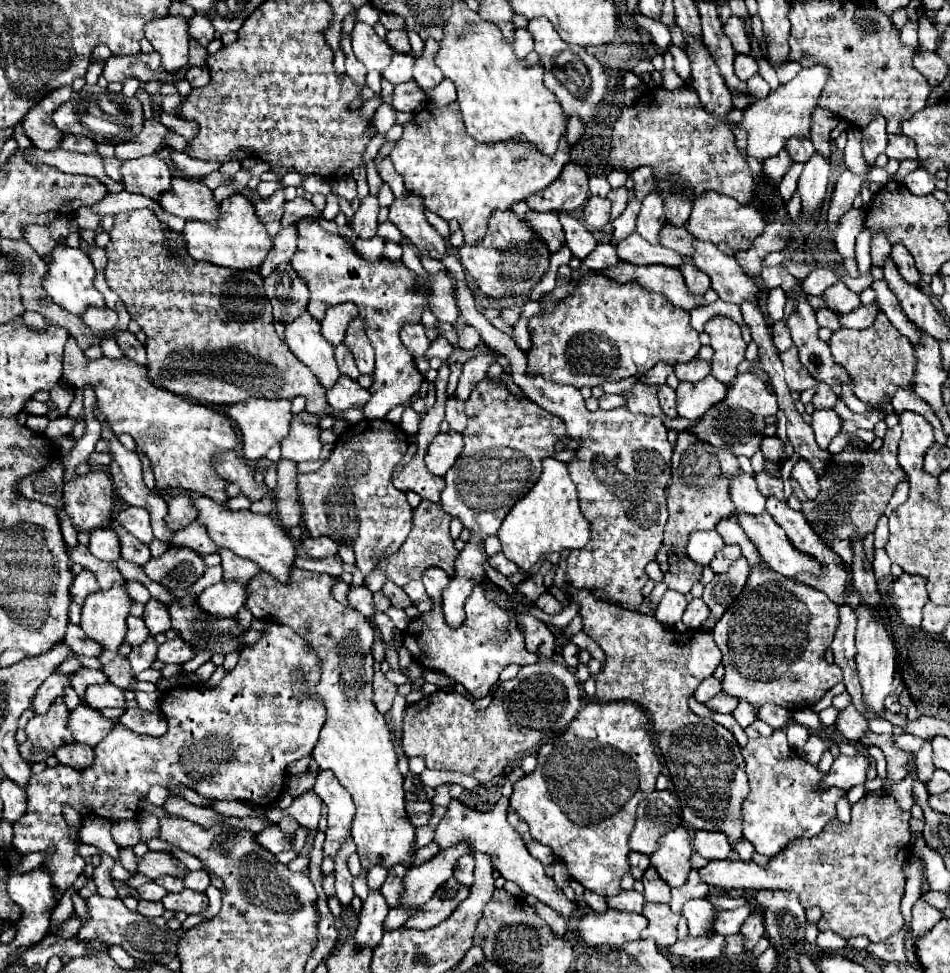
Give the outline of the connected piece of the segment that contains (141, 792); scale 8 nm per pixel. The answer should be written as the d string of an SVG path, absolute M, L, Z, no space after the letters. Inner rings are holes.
M268 622L258 644L246 646L240 652L240 660L232 672L226 672L222 684L216 690L196 688L196 686L178 686L170 688L160 698L160 710L166 716L168 730L160 738L138 736L128 730L124 724L114 724L112 732L94 748L94 762L86 770L74 770L72 766L58 764L54 768L46 768L40 774L32 774L28 780L28 808L20 820L14 824L12 850L18 856L44 852L54 848L42 862L42 870L52 876L52 886L56 890L56 900L76 882L76 878L84 870L84 858L78 854L80 836L70 834L70 826L64 818L62 806L68 804L80 814L80 824L88 818L104 818L112 824L134 820L138 814L138 802L148 794L150 786L160 784L168 788L170 796L178 796L180 786L188 786L196 790L200 796L210 800L240 800L248 804L256 804L260 808L268 808L278 802L284 792L286 770L294 760L300 760L312 752L316 746L318 734L326 720L324 702L316 696L314 684L320 680L320 662L316 660L316 652L312 652L310 644L304 642L292 628L276 622ZM300 670L304 674L304 682L308 692L294 694L292 692L292 674Z

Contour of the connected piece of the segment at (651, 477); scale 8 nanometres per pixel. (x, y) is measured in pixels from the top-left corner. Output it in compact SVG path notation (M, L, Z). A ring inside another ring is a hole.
M448 252L442 262L456 280L454 284L458 310L464 316L466 324L480 332L482 342L490 350L508 358L512 368L512 380L522 390L522 394L528 396L528 400L542 406L544 410L562 418L568 436L582 442L582 446L576 450L574 460L568 462L568 470L572 482L576 484L580 510L590 522L592 540L584 548L570 552L566 570L568 584L586 590L606 590L616 602L636 610L644 598L640 590L648 582L644 568L656 558L656 552L662 546L662 534L668 520L666 486L670 480L672 458L672 446L666 438L668 428L662 420L656 420L654 416L636 416L628 412L628 408L588 412L578 388L566 384L552 384L550 380L544 380L540 376L526 376L526 354L520 348L516 348L514 340L508 334L494 328L476 310L458 256Z

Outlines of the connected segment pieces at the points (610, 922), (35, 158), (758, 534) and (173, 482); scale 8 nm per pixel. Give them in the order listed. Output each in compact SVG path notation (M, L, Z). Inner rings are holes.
M606 910L602 914L588 912L578 924L578 934L588 946L622 946L632 940L640 940L640 932L648 920L642 914Z
M32 146L26 150L26 160L52 166L52 168L66 172L66 174L84 174L84 176L98 178L112 193L118 193L125 189L123 183L112 181L104 173L104 160L98 152L80 154L80 152L68 152L62 148L56 148L52 152L44 152L44 150Z
M734 512L732 518L742 526L742 530L752 540L764 562L778 574L794 578L798 572L808 572L808 574L824 572L824 568L816 560L792 548L790 540L786 538L786 532L772 520L768 512L756 516L746 512Z
M72 336L66 340L62 364L62 380L74 390L84 390L84 386L90 384L112 430L116 434L130 434L136 442L136 448L148 456L158 494L168 504L168 528L182 530L196 520L196 506L192 504L188 492L202 494L210 500L216 500L218 504L224 504L228 500L228 482L216 472L214 456L234 450L238 442L232 422L222 412L216 412L214 408L208 408L190 398L176 396L174 392L152 384L146 368L128 358L86 360L84 352L78 348ZM170 488L180 488L182 494L168 496L166 490Z

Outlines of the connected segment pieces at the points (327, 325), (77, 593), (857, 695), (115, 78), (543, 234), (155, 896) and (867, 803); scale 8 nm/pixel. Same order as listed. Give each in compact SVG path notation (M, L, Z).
M352 302L332 306L326 310L326 316L322 320L322 336L332 344L340 344L344 340L344 332L350 324L350 320L358 318L358 308Z
M82 570L82 572L76 574L76 578L74 578L74 584L72 584L72 588L70 588L70 596L72 596L72 600L74 600L78 606L82 606L84 600L86 600L86 596L92 594L92 592L98 592L98 590L100 590L100 586L96 584L94 574L88 572L88 570Z
M844 604L838 606L840 610L840 626L836 630L836 636L830 644L830 650L834 654L834 662L842 668L844 672L844 684L848 694L852 696L854 708L864 716L864 702L862 702L862 692L860 692L860 682L856 676L856 646L854 646L854 632L856 632L856 612Z
M158 52L138 54L138 56L110 56L106 60L102 76L108 82L124 82L128 78L136 78L142 84L152 82L152 80L166 82L166 84L176 86L178 94L184 98L192 92L192 86L184 78L178 78L170 72L164 72Z
M526 202L514 204L512 210L534 228L534 232L546 242L546 246L550 248L550 252L558 252L558 250L566 244L564 230L562 230L562 224L560 224L556 212L546 212L546 214L532 212L532 210L526 206Z
M150 880L150 882L146 882L146 884L142 884L142 886L138 888L138 896L140 896L142 900L160 902L166 894L168 894L168 892L166 892L162 886L158 886L154 880Z
M868 730L860 736L860 742L878 746L884 752L888 778L884 788L868 792L862 800L852 804L850 824L834 820L820 836L794 840L784 852L772 856L768 866L742 860L712 860L700 870L702 880L708 886L722 886L726 890L792 890L800 896L804 908L818 906L822 910L818 930L832 930L846 940L852 936L866 936L870 942L880 942L896 934L904 926L900 900L906 884L904 862L910 856L908 840L912 832L908 822L912 814L898 806L890 786L908 776L908 764L914 760L914 754L900 750L892 734L874 734Z

